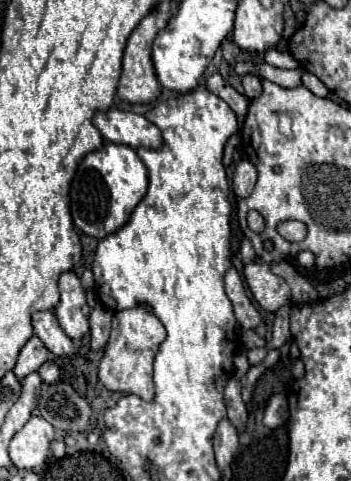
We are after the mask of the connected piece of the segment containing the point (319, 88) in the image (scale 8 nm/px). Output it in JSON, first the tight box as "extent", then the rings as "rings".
{"extent":[302,71,328,97],"rings":[[[304,71],[304,81],[302,81],[302,85],[304,87],[308,87],[314,95],[318,95],[318,97],[326,97],[328,95],[328,87],[316,77],[316,75],[312,75],[312,73],[308,73],[308,71]]]}

